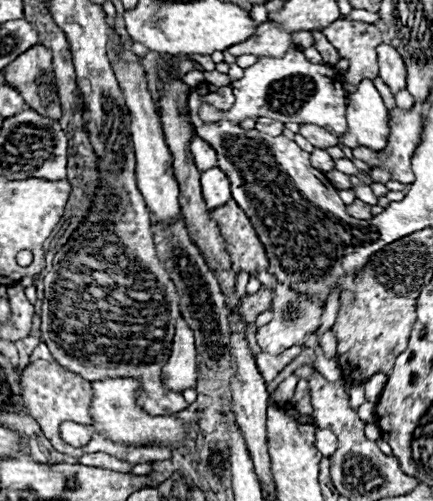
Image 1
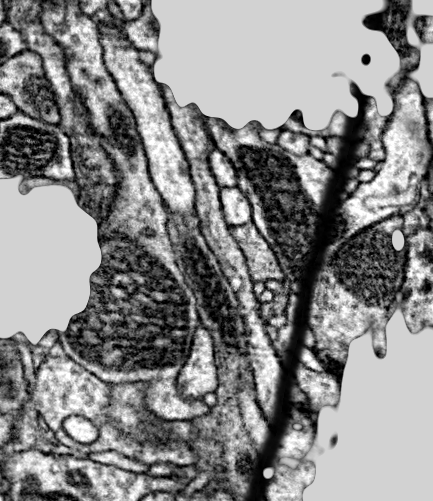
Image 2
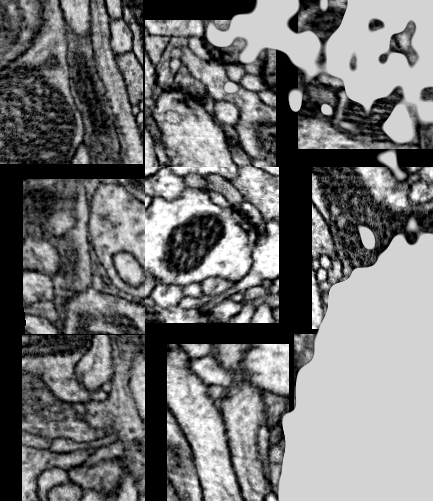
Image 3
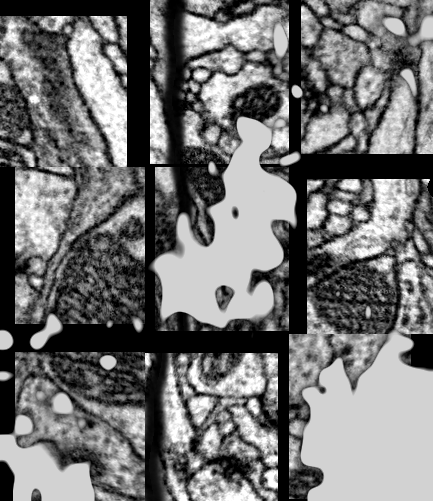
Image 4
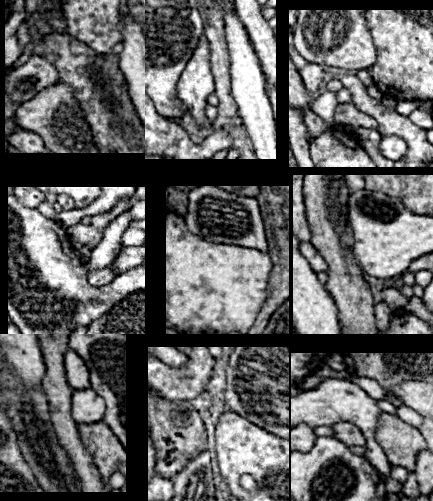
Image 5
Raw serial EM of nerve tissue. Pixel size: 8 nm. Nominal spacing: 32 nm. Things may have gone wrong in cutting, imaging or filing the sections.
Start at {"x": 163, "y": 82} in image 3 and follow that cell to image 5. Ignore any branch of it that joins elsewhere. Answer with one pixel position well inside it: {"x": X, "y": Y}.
{"x": 325, "y": 106}

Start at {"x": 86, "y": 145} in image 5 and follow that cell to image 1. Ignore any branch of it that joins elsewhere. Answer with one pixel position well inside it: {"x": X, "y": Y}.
{"x": 34, "y": 71}

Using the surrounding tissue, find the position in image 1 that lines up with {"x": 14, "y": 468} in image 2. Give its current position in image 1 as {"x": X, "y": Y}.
{"x": 14, "y": 477}

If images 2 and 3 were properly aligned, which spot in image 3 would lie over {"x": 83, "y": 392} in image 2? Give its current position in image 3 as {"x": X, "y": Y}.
{"x": 134, "y": 225}

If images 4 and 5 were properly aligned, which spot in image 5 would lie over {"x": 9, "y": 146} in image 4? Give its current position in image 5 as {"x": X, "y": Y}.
{"x": 233, "y": 196}

